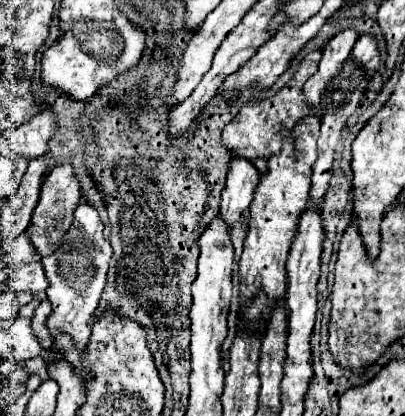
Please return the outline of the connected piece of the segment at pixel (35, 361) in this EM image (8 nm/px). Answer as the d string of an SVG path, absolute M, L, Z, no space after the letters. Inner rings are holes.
M38 356L38 358L32 358L32 360L24 362L22 366L26 366L26 368L28 368L32 374L40 376L40 380L42 380L42 382L44 382L44 380L48 380L47 365L44 362L44 358L42 358L42 356Z

